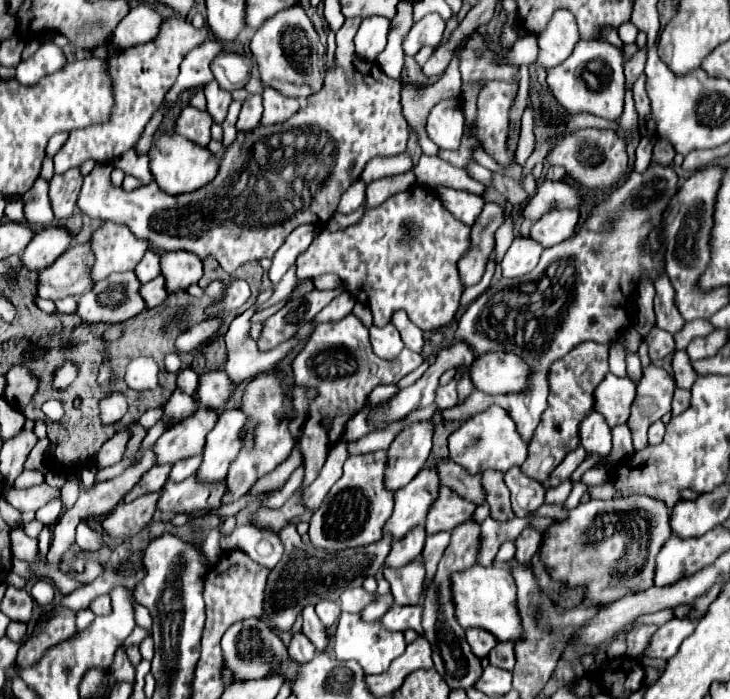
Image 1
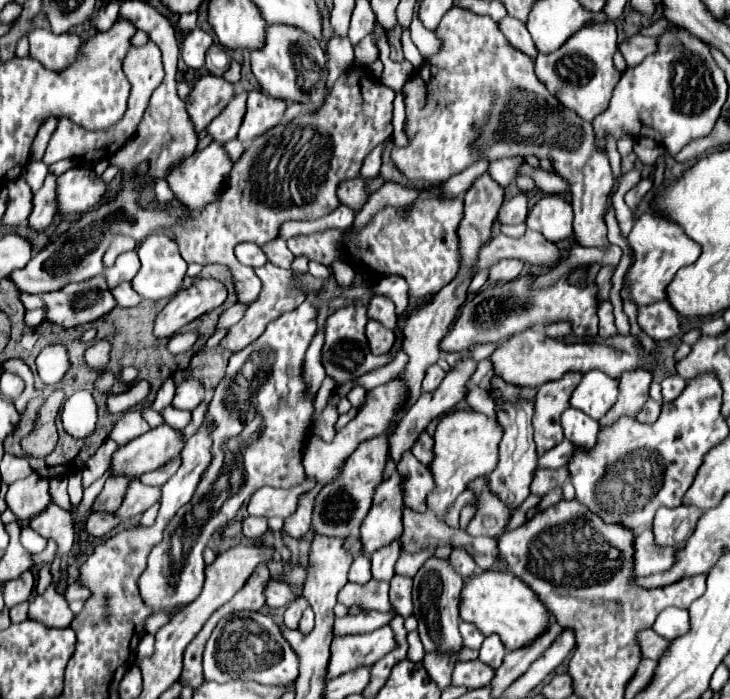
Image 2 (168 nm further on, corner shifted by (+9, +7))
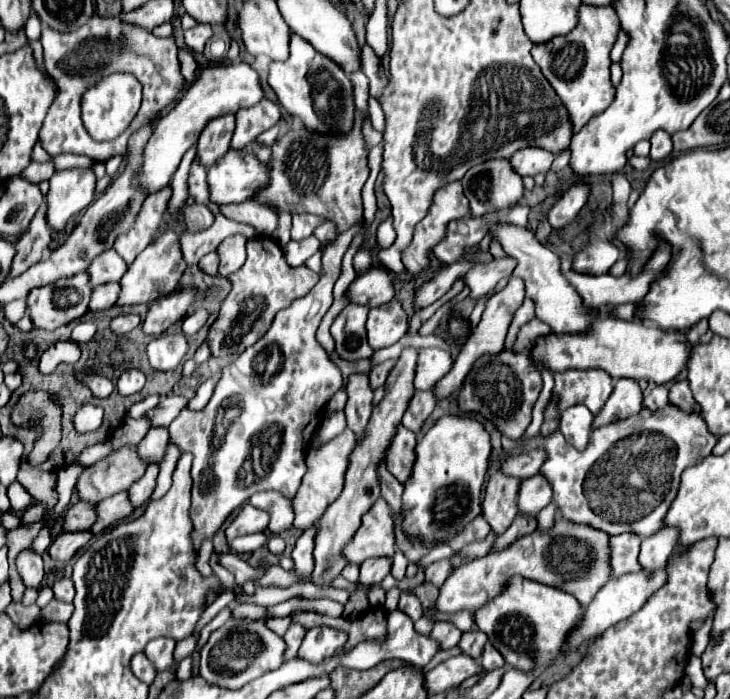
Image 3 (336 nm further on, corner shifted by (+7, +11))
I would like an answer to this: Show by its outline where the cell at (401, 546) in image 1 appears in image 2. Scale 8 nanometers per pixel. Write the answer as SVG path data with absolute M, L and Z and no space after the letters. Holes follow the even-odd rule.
M392 542L388 544L386 548L380 548L380 552L374 552L370 556L372 560L372 578L374 580L392 580L394 576L394 564L400 556L400 544L398 542Z

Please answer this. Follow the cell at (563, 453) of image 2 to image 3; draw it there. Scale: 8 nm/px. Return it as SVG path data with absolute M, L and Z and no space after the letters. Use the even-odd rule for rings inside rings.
M524 452L524 454L512 456L506 462L502 462L502 472L526 480L526 478L534 476L538 472L538 468L542 468L542 460L546 460L546 456L542 456L542 452Z

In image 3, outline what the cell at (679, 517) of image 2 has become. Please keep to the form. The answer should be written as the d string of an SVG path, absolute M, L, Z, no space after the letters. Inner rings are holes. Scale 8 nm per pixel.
M662 528L658 534L648 536L642 540L640 550L640 564L644 570L656 570L664 568L666 560L674 552L678 544L678 530L676 528Z

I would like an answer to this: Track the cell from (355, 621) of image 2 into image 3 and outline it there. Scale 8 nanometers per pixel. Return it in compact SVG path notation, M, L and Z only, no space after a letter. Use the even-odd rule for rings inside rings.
M316 626L308 630L298 650L298 656L308 662L322 662L324 658L334 656L346 644L346 632L330 628L330 626Z

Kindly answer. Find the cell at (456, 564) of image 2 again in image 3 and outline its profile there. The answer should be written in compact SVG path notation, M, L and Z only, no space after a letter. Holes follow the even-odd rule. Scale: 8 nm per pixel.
M444 558L444 560L438 560L434 564L430 564L426 568L426 582L432 582L434 586L442 586L444 580L454 572L454 566L450 562L450 558Z

